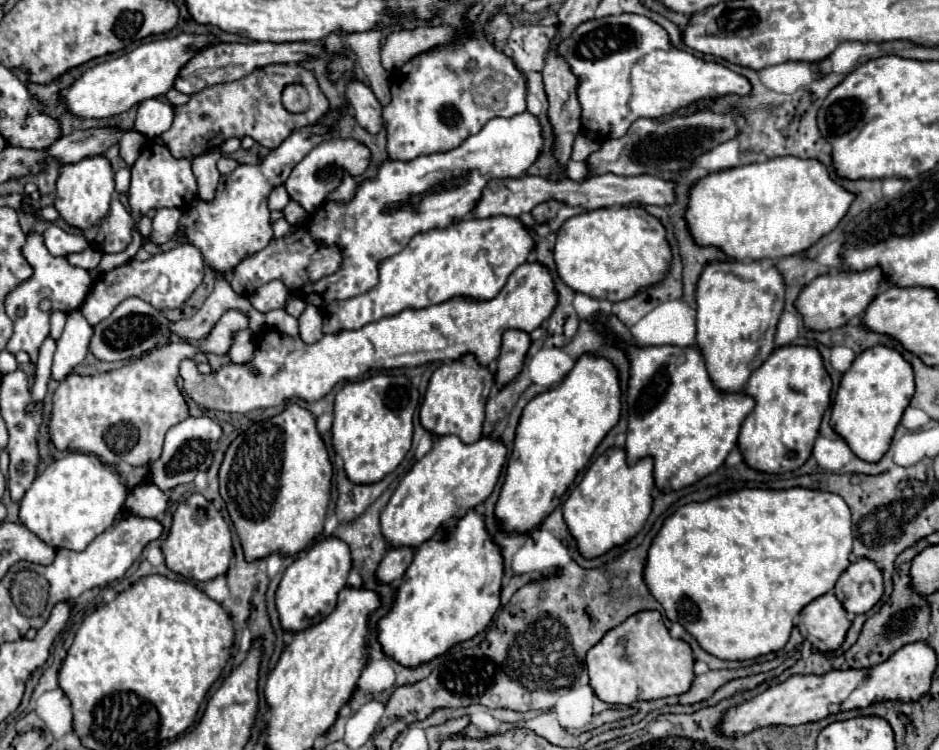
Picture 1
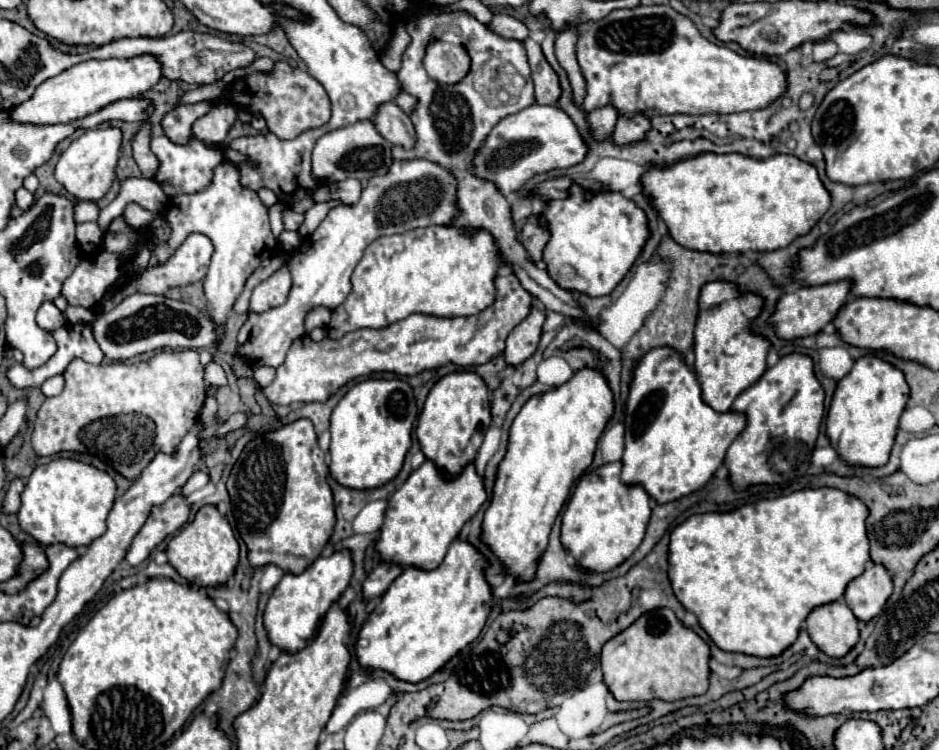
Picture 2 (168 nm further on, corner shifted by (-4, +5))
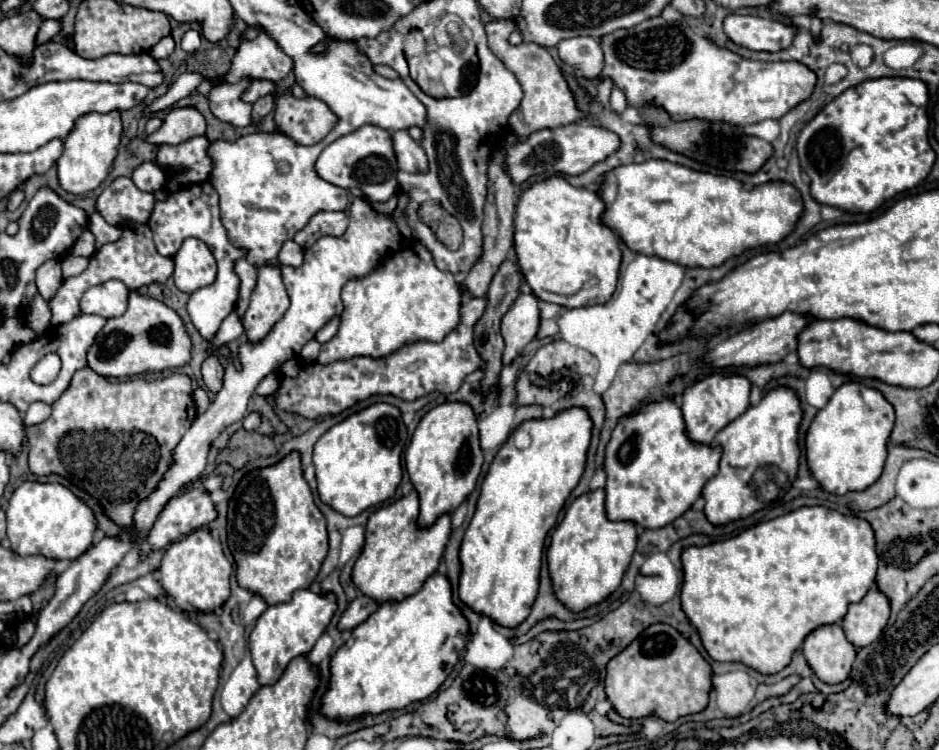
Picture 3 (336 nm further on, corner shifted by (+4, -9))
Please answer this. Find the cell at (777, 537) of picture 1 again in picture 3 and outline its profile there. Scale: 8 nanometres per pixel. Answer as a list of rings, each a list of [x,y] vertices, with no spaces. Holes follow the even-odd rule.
[[[803,506],[797,508],[793,512],[787,512],[779,518],[773,518],[769,522],[759,522],[747,530],[743,530],[741,534],[727,538],[727,540],[719,540],[719,542],[711,542],[707,546],[687,546],[681,552],[681,564],[683,564],[683,584],[681,584],[681,608],[687,614],[689,622],[697,628],[701,642],[707,650],[707,654],[717,660],[717,662],[741,662],[761,674],[777,674],[779,670],[783,670],[789,662],[795,650],[801,648],[803,638],[823,626],[823,624],[835,624],[841,622],[847,606],[851,602],[857,602],[865,596],[865,592],[869,590],[869,586],[875,582],[875,572],[877,572],[877,552],[875,552],[875,540],[873,540],[873,530],[869,526],[867,520],[857,518],[857,516],[845,516],[837,510],[825,508],[825,506]]]

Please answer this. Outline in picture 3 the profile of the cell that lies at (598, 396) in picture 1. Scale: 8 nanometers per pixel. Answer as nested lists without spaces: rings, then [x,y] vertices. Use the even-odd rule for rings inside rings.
[[[571,406],[567,410],[557,412],[551,418],[525,420],[519,428],[531,434],[531,444],[525,450],[517,450],[513,446],[513,436],[511,436],[497,452],[481,484],[477,510],[465,532],[459,552],[459,560],[463,566],[459,578],[459,598],[473,610],[489,616],[491,620],[503,626],[517,626],[521,620],[525,620],[525,616],[529,616],[529,608],[533,606],[533,600],[537,596],[545,536],[557,524],[565,500],[569,498],[571,490],[579,484],[579,478],[585,470],[593,422],[585,408]]]

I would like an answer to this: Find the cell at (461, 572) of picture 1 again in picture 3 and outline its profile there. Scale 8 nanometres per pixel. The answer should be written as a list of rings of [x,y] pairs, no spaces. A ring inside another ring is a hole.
[[[435,572],[427,578],[423,588],[407,596],[401,602],[383,602],[379,604],[377,612],[373,612],[363,624],[359,624],[351,638],[333,654],[331,658],[331,684],[327,694],[323,696],[321,712],[327,718],[349,720],[361,714],[379,714],[385,710],[405,708],[411,702],[425,700],[431,696],[443,680],[453,672],[455,664],[459,662],[459,654],[469,640],[469,622],[463,612],[453,602],[453,588],[445,574]]]

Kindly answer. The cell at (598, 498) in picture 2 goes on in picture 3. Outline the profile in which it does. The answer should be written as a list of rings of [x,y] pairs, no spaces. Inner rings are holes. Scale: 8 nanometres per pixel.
[[[605,490],[587,492],[571,502],[563,520],[551,534],[547,550],[547,566],[553,576],[553,590],[563,604],[569,604],[573,612],[581,612],[591,604],[605,600],[619,584],[635,552],[637,530],[635,524],[609,522],[605,516]]]

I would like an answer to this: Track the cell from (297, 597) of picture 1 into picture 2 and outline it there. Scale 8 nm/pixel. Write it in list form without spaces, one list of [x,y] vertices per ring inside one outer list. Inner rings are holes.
[[[347,550],[333,552],[333,556],[323,558],[319,556],[305,572],[301,574],[285,574],[281,582],[275,586],[267,608],[263,612],[263,626],[267,630],[267,638],[273,646],[279,646],[283,652],[295,654],[309,646],[315,638],[321,620],[325,618],[327,610],[333,602],[341,598],[345,588],[349,586],[353,572],[353,562]]]

